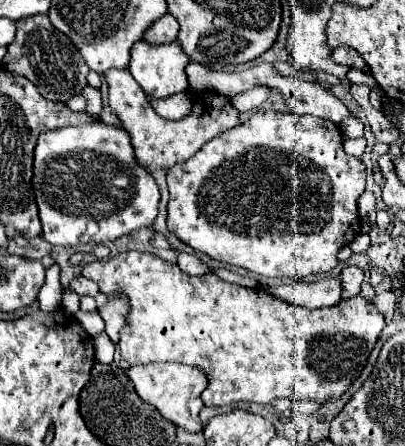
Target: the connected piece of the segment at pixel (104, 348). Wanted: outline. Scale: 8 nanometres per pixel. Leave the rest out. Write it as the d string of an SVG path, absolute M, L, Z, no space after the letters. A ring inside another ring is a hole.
M101 333L93 339L93 345L95 345L95 359L101 361L101 363L113 363L113 353L115 353L115 345L111 343L111 339Z

